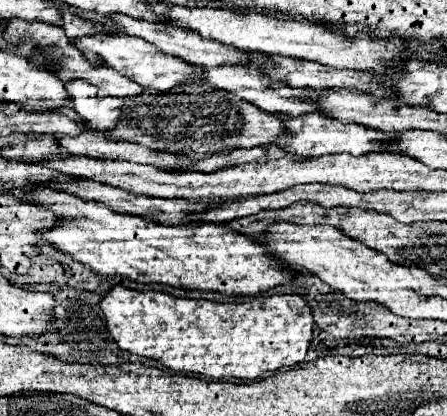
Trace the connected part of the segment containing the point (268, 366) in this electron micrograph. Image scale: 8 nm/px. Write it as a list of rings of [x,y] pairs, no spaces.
[[[117,284],[101,300],[101,310],[105,314],[107,328],[121,350],[159,360],[175,372],[193,372],[207,378],[257,380],[265,376],[265,372],[299,366],[305,362],[315,328],[311,308],[299,294],[273,294],[255,298],[253,302],[223,304],[213,300],[175,298],[157,290],[139,292]]]

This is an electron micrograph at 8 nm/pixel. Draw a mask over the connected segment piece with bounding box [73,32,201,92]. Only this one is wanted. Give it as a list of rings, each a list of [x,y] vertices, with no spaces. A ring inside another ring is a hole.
[[[95,34],[95,36],[83,36],[83,38],[75,38],[73,46],[79,52],[93,52],[95,56],[101,58],[101,62],[109,68],[113,68],[115,72],[127,76],[129,80],[135,80],[137,84],[141,84],[143,88],[155,88],[157,92],[169,92],[173,86],[177,84],[185,84],[185,82],[197,82],[201,78],[201,68],[199,66],[191,66],[179,58],[173,56],[165,56],[161,54],[157,48],[153,48],[151,44],[147,44],[143,38],[137,36],[127,36],[127,34]]]

